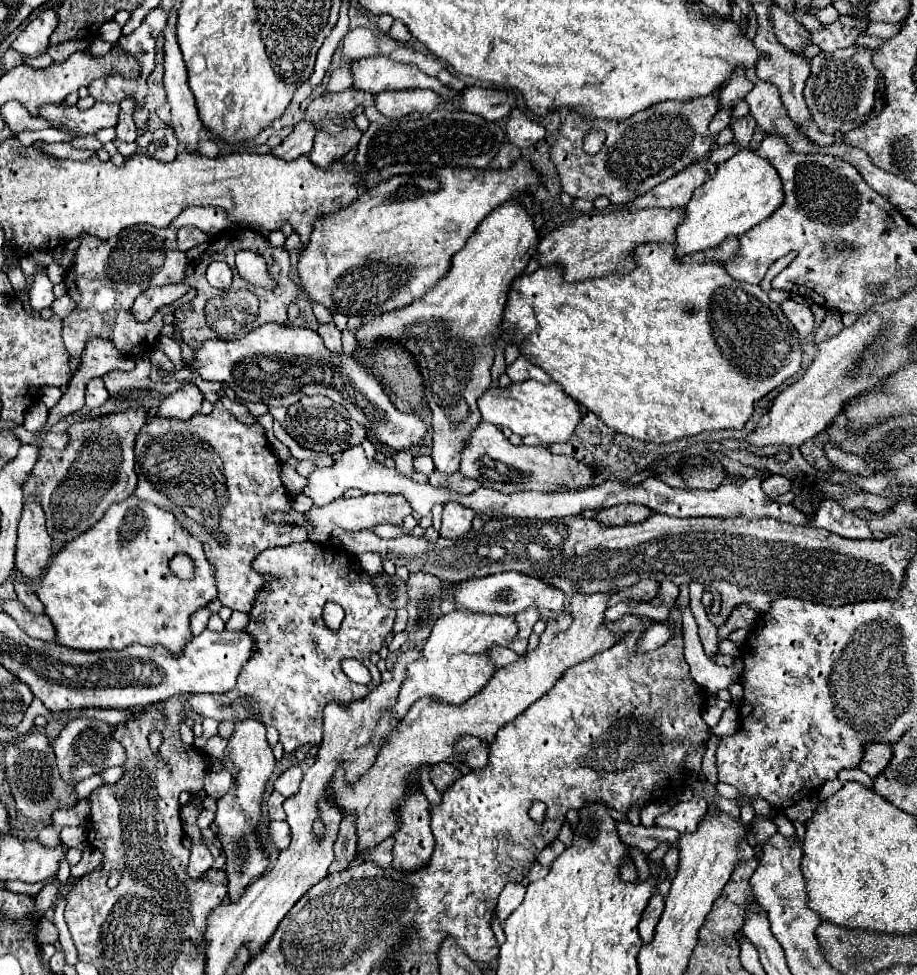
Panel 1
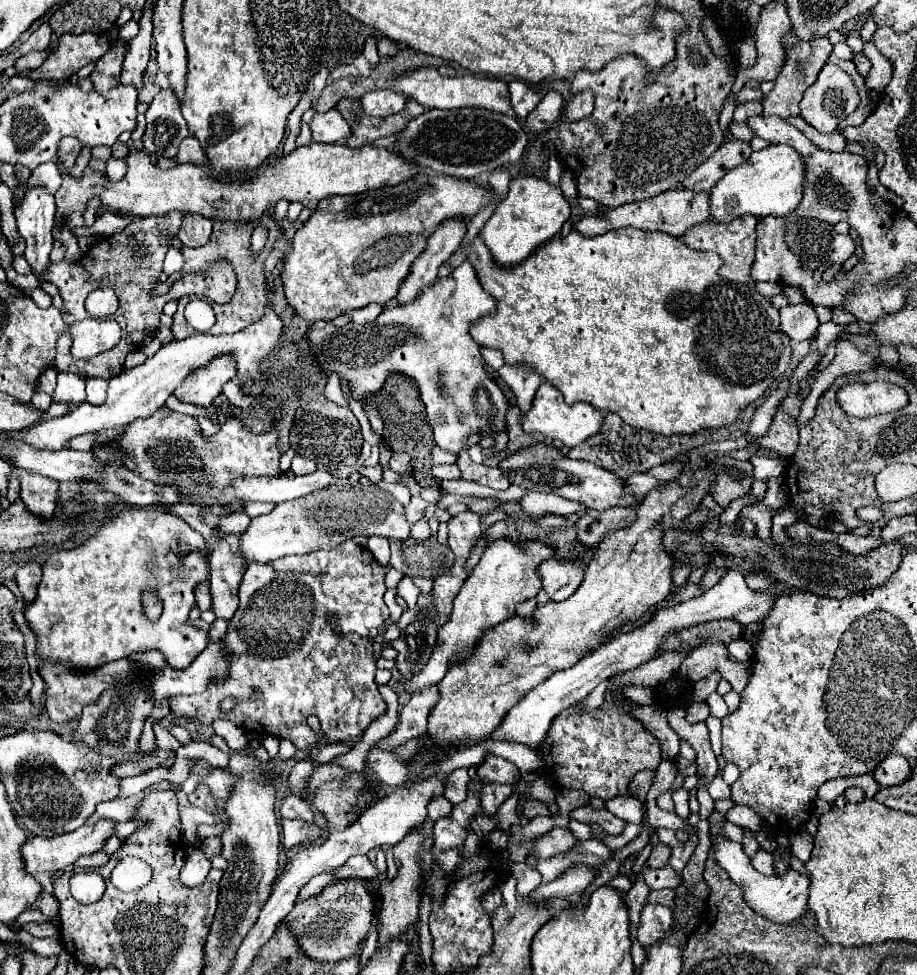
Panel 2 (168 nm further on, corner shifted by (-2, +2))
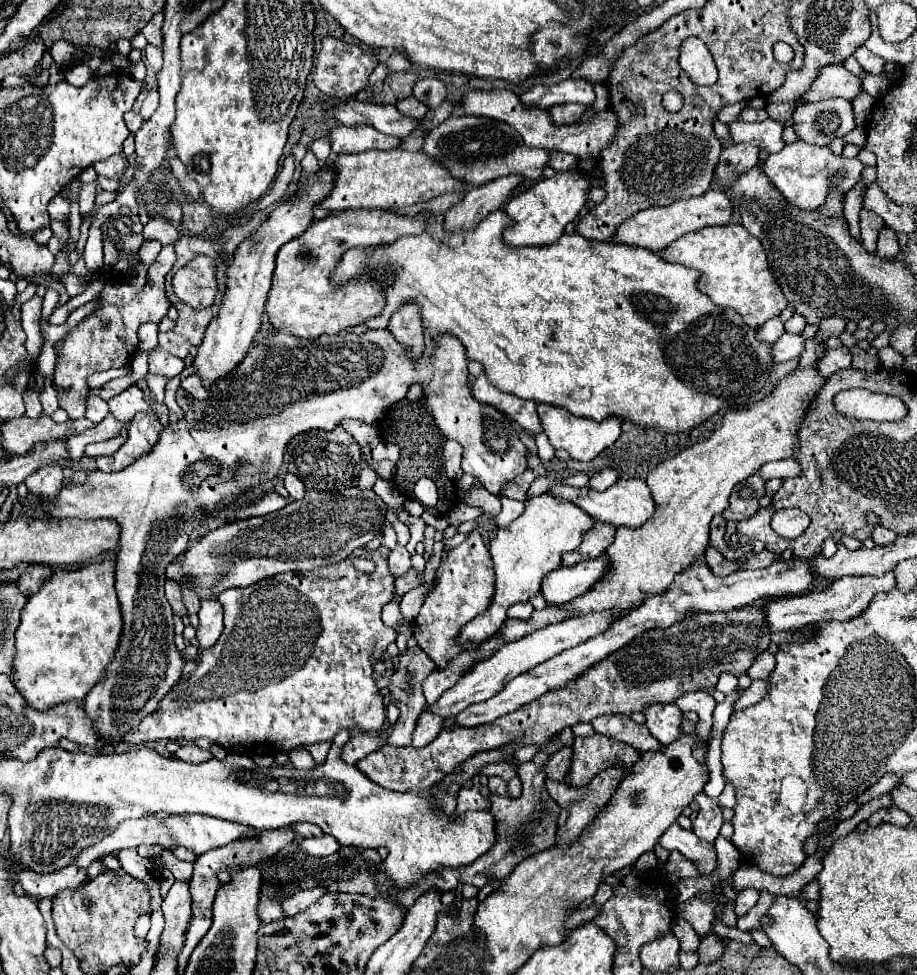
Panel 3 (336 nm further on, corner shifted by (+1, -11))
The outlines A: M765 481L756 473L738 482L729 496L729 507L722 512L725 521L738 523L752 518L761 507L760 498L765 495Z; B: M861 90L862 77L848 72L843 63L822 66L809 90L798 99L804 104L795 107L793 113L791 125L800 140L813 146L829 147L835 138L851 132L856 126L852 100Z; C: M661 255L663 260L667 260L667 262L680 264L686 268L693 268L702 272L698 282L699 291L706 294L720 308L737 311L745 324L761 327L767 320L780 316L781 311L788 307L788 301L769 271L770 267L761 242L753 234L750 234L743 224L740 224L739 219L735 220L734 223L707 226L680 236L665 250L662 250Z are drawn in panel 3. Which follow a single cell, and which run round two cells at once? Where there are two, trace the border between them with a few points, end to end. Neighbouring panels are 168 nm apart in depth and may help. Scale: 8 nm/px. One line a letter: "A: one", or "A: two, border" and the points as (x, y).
A: one
B: two, border (851, 101), (845, 97), (837, 96), (804, 103)
C: one

